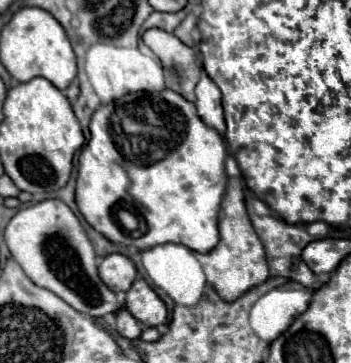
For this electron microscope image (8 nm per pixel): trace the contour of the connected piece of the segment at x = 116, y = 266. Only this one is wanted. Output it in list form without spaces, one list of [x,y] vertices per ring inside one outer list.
[[[110,254],[102,260],[100,268],[100,278],[102,282],[114,290],[116,294],[120,292],[128,292],[132,282],[136,280],[136,266],[132,264],[130,258],[122,256],[122,254]]]

